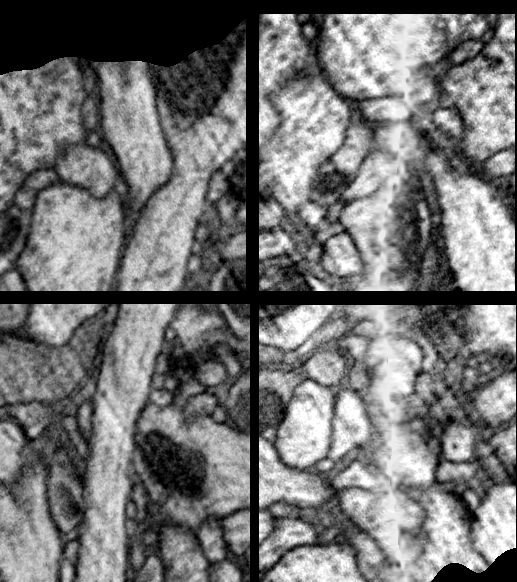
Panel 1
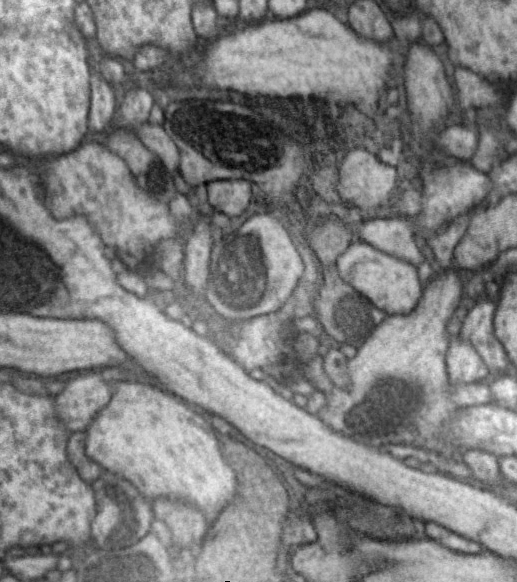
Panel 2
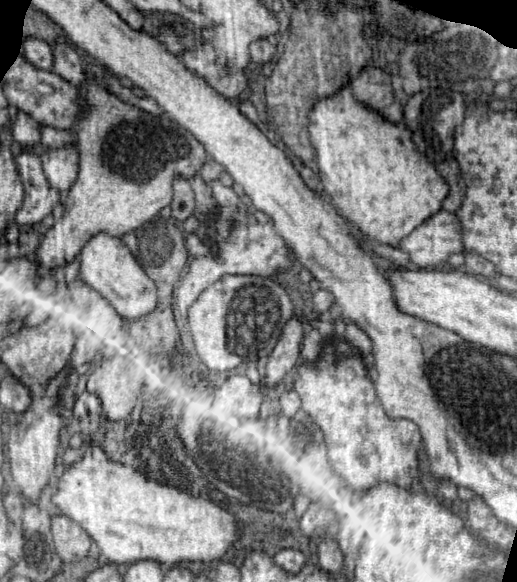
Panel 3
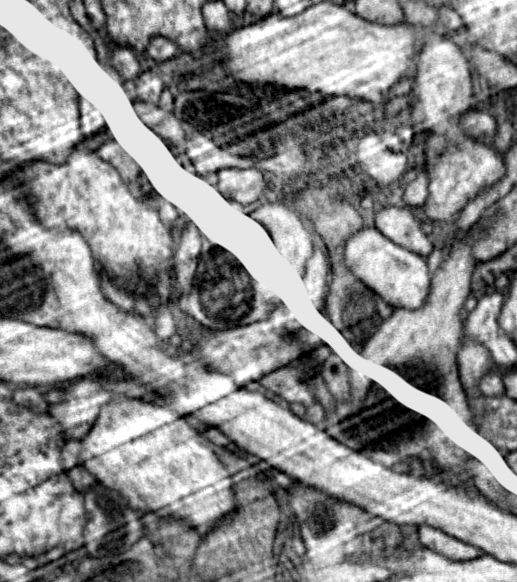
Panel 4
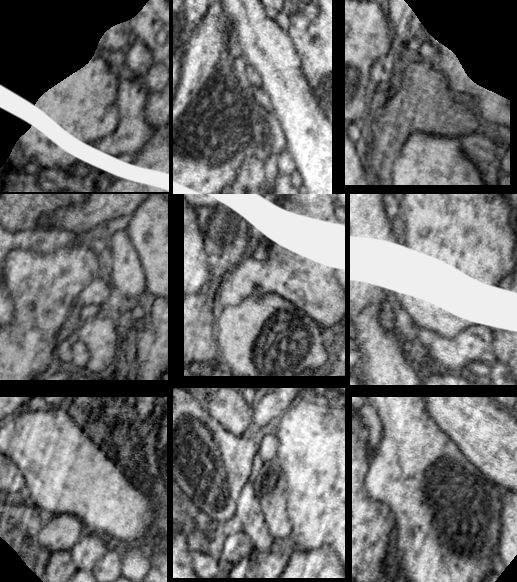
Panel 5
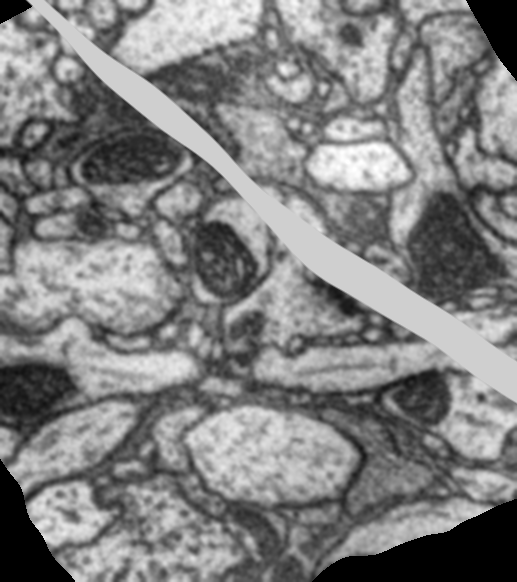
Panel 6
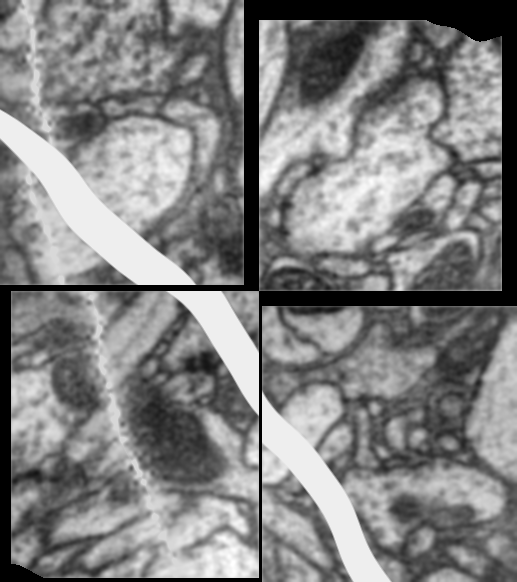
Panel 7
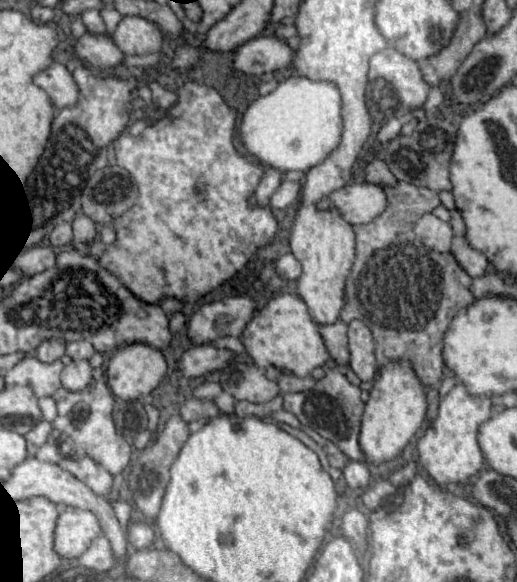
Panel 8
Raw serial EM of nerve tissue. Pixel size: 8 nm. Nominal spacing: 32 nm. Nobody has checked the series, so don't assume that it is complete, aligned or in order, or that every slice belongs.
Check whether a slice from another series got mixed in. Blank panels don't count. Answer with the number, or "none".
8

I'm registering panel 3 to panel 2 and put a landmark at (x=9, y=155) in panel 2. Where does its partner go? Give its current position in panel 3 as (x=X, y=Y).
(x=440, y=496)

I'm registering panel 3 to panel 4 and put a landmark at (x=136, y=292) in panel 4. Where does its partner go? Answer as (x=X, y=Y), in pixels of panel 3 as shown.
(x=342, y=339)

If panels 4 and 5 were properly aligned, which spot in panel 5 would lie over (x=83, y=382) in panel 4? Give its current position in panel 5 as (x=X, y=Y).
(x=450, y=365)

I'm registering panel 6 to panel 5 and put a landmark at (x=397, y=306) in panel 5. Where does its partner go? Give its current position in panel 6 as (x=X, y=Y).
(x=229, y=401)

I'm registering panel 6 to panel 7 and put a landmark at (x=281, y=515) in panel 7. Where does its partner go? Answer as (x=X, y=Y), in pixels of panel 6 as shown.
(x=412, y=118)

